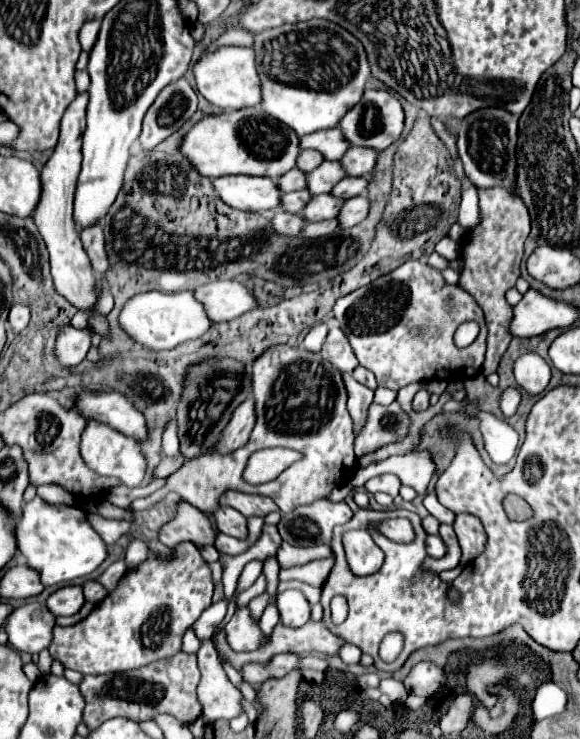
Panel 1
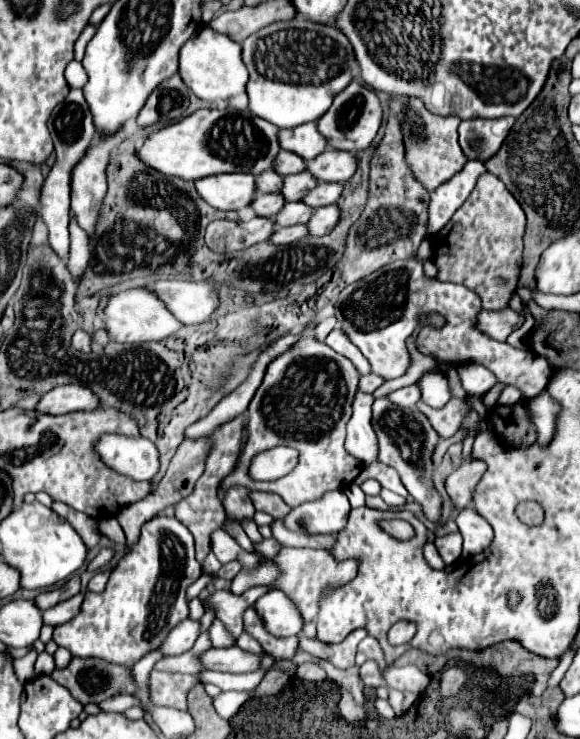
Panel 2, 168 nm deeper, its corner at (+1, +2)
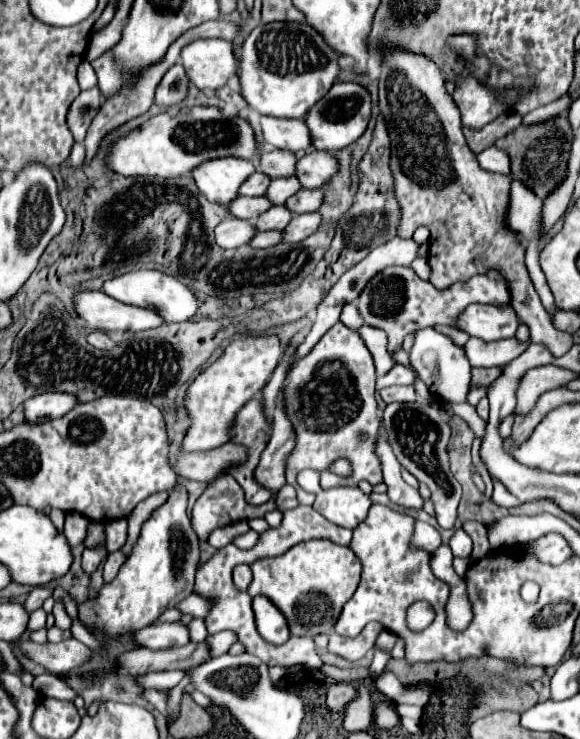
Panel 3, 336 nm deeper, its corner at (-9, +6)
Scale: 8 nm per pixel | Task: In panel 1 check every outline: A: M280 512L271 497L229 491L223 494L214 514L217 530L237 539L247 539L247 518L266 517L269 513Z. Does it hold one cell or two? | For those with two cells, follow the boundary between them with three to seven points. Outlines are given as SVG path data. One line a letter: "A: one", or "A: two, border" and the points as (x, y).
A: two, border (220, 506), (233, 506), (247, 517)

